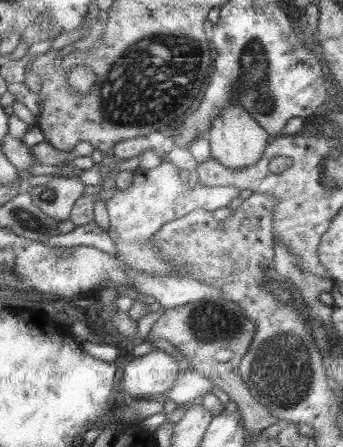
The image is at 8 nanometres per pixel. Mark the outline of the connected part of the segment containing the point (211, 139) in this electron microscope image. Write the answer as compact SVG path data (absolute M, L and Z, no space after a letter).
M229 102L229 105L221 108L221 111L212 119L206 139L209 144L210 158L224 168L236 172L241 168L248 168L256 164L265 146L270 142L270 138L269 134L260 128L239 104Z

